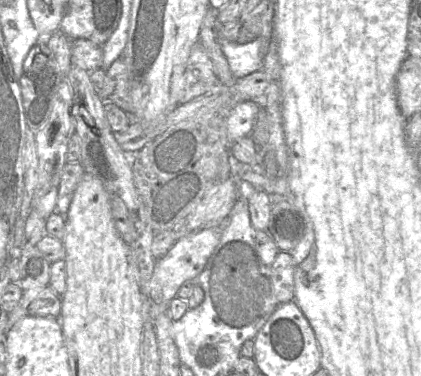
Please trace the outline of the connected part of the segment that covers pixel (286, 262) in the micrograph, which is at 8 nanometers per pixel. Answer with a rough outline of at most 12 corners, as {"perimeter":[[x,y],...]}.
{"perimeter":[[290,252],[277,253],[270,284],[278,305],[294,300]]}

